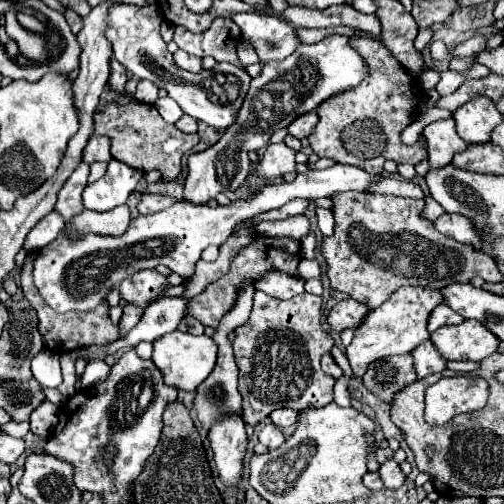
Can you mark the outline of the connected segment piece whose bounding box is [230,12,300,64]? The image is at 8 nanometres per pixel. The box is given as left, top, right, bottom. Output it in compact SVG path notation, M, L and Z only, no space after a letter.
M240 12L232 14L230 18L240 26L242 38L254 46L262 64L270 60L284 60L300 42L296 38L296 30L276 16L262 18L254 12Z

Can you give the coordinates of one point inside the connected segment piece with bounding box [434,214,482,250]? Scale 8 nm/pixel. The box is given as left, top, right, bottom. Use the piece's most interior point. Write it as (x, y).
(453, 225)

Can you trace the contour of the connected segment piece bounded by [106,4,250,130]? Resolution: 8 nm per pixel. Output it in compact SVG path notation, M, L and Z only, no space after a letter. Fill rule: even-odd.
M118 4L110 8L110 28L106 30L106 38L112 42L114 58L136 78L150 80L158 88L164 88L168 96L172 96L184 114L206 122L208 126L216 130L226 130L234 124L236 114L248 94L250 88L250 76L244 70L238 70L230 66L228 62L216 64L212 70L202 70L200 74L190 74L174 64L172 54L166 48L166 42L160 36L160 24L162 16L156 4L150 6L132 6L132 4ZM216 94L220 98L220 104L214 104L210 96Z

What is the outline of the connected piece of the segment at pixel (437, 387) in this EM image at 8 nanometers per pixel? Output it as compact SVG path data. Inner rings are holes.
M480 376L442 378L425 394L425 419L432 426L442 426L462 412L474 412L486 406L488 384Z

